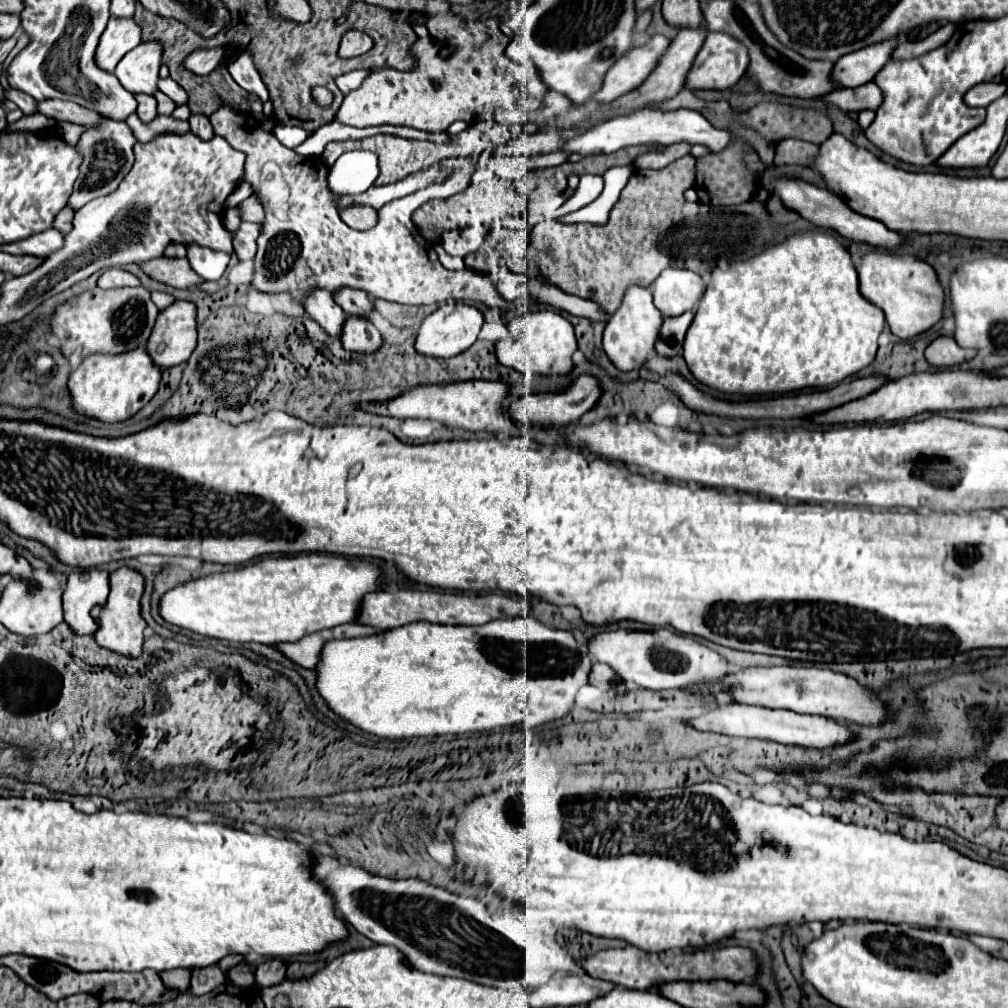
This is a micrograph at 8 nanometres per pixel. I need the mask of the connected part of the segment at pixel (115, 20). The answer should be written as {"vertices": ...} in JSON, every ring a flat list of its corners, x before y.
{"vertices":[[113,17,107,23,107,29,101,35,95,59,97,65,105,71,113,71,127,51,141,43,141,29,133,19]]}

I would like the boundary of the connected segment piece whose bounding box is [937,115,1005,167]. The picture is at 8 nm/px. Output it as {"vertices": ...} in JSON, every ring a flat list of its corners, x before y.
{"vertices":[[987,115,979,127,955,141,955,145,949,147,937,163,941,167,983,167,997,153,1003,135,1005,131,993,133,993,115]]}

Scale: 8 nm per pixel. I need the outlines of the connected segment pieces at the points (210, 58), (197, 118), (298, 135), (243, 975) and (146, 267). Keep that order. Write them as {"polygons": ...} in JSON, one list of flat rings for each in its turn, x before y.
{"polygons":[[[199,49,189,53,189,57,185,57,185,69,191,69,191,73,195,75,209,75,211,71,217,69,217,65,223,59,223,49]],[[193,113,191,117,189,117,189,125,191,125,191,131,195,133,195,135,199,135,201,139,211,139,213,137,213,127,211,127,211,123,209,123,209,117,205,117,205,115,201,115,201,113]],[[277,125,273,133,277,135,277,139,283,145,287,145,291,149,297,147,297,145,301,145,309,137,309,133,303,127,289,127,289,125]],[[241,963,237,967,233,967,229,973,227,973,229,981,239,985,239,987,251,987,253,985,253,965,249,963]],[[159,257,159,259,153,259,153,261,141,263,141,269,149,277,153,277,153,279,165,283,165,285,177,287,177,289,195,289,205,281,203,277,197,277,197,273,193,273,187,259]]]}

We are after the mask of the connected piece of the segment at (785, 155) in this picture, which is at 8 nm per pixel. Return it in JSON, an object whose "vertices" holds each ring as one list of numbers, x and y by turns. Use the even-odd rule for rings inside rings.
{"vertices":[[783,139,775,147,775,165,809,165,817,155,817,145,799,139]]}

